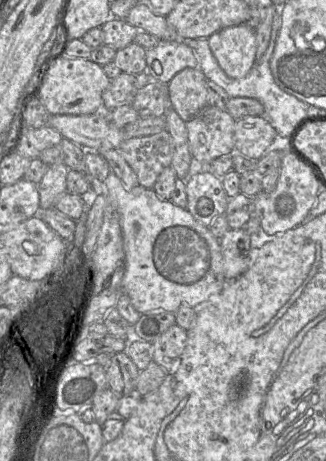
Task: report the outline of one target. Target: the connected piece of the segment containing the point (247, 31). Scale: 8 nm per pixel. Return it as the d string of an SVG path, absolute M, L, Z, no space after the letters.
M249 24L224 28L208 38L223 71L232 78L245 77L256 63L256 31Z

